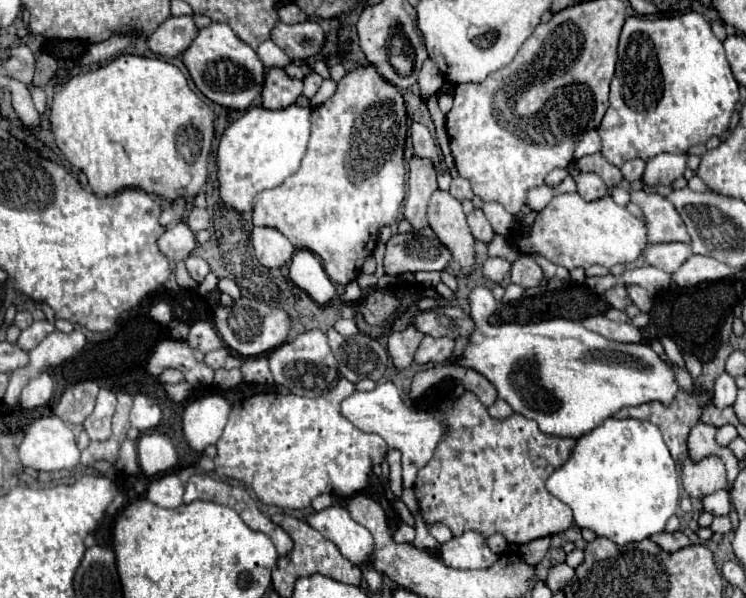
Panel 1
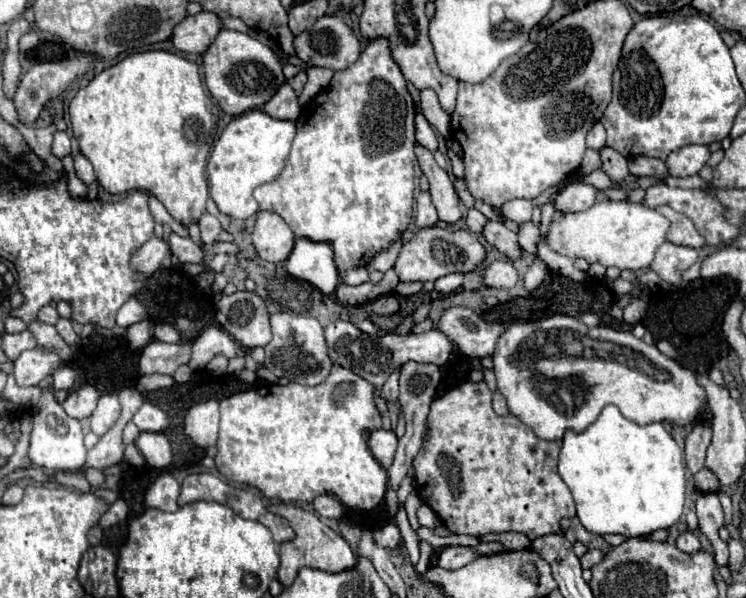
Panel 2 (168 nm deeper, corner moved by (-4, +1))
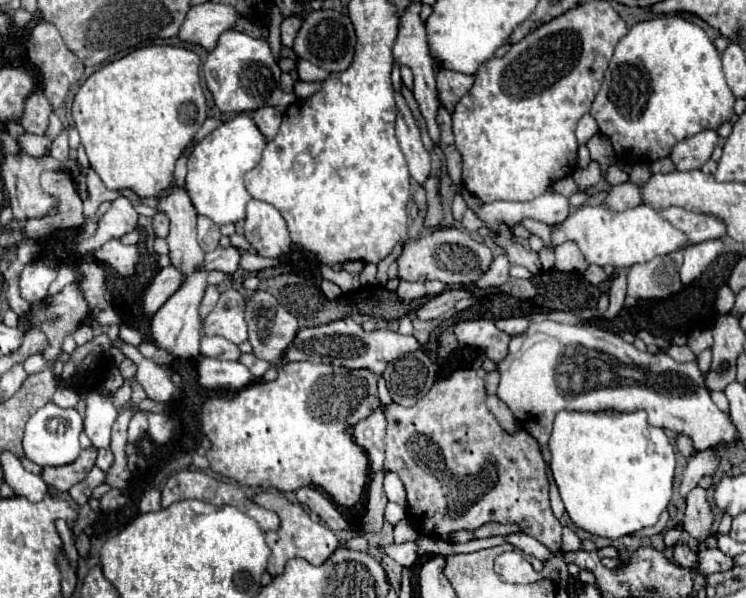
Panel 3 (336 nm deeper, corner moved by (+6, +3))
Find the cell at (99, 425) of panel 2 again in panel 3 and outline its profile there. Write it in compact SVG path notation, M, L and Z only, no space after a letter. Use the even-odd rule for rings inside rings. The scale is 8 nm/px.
M97 392L85 394L87 412L85 412L85 434L93 442L93 446L109 448L111 444L111 426L117 418L117 408L105 396Z

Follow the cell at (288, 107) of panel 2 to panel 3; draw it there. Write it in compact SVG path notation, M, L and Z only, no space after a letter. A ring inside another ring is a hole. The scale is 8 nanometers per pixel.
M261 108L261 110L255 110L255 116L253 116L253 122L257 124L257 128L261 130L261 134L265 136L267 142L271 142L281 126L281 114L273 108Z

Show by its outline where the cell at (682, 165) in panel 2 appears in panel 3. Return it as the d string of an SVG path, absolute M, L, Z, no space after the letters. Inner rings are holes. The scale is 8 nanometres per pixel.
M703 130L687 140L681 140L671 154L677 170L695 170L701 168L709 158L717 144L717 130Z

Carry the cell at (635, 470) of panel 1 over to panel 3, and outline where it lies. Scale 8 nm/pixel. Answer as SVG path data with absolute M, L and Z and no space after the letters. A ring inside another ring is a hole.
M563 410L553 424L549 452L569 518L595 536L621 538L653 526L671 500L675 450L663 428L651 426L643 410Z

